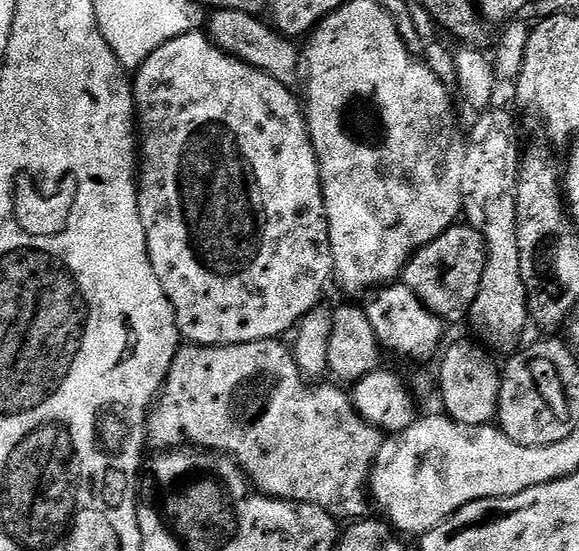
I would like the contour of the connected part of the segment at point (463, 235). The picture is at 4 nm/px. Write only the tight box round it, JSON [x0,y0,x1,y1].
[402,222,485,321]

